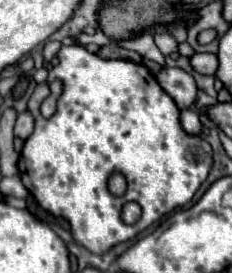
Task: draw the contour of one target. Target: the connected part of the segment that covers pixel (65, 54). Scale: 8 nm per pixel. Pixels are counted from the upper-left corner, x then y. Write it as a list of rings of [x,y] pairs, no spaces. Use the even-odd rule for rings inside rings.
[[[82,45],[62,47],[58,51],[58,65],[48,73],[48,81],[62,81],[58,109],[50,119],[42,119],[38,107],[50,95],[48,85],[36,85],[28,99],[28,111],[34,117],[34,131],[26,139],[18,169],[26,189],[34,195],[38,205],[54,217],[64,217],[70,223],[72,237],[90,253],[106,253],[112,245],[122,243],[144,231],[162,215],[186,205],[198,187],[206,181],[212,167],[212,149],[202,137],[184,133],[178,121],[178,107],[158,85],[156,77],[142,65],[128,59],[102,59]],[[120,171],[128,179],[128,195],[114,197],[108,191],[108,177]],[[136,201],[142,207],[142,217],[134,225],[124,225],[120,219],[122,205]]]

